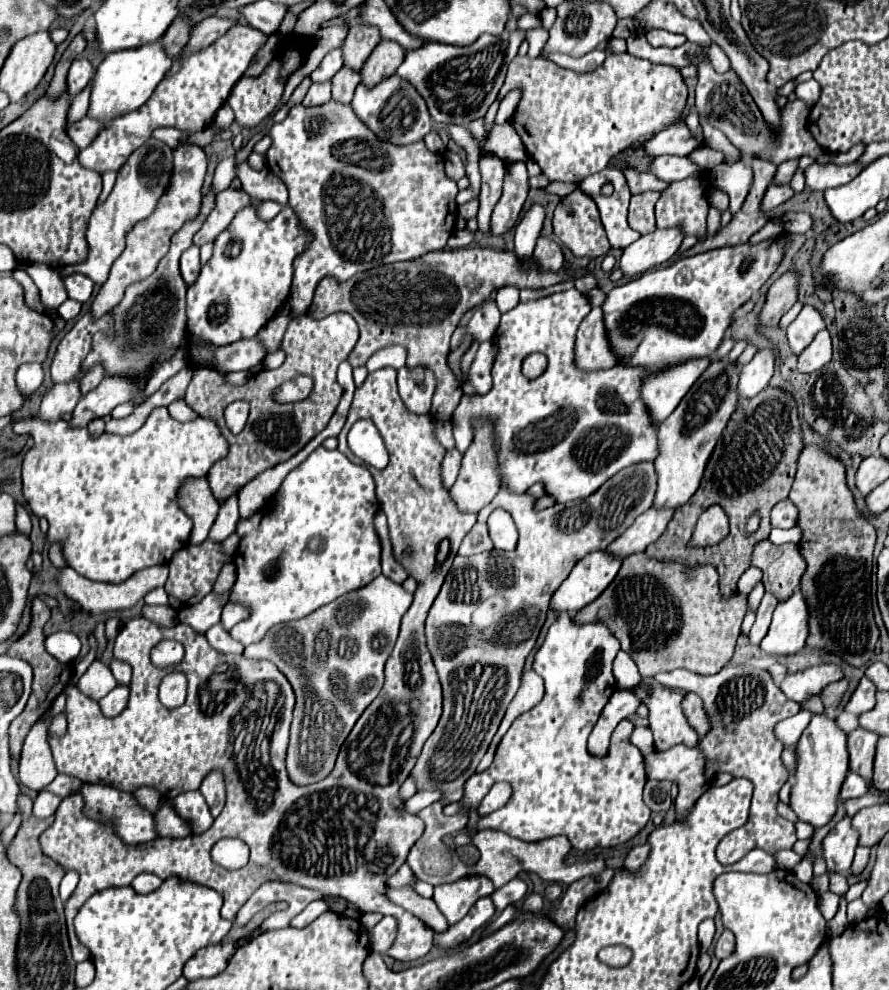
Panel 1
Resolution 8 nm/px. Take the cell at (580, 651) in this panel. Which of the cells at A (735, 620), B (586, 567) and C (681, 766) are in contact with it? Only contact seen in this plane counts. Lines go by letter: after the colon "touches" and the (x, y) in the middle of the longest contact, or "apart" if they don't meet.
A: touches (603, 625)
B: touches (565, 612)
C: touches (645, 767)

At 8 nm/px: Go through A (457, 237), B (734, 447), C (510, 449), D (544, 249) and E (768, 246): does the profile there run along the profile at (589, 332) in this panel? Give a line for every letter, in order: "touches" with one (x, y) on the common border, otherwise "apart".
A: apart
B: apart
C: touches (575, 342)
D: apart
E: touches (605, 330)

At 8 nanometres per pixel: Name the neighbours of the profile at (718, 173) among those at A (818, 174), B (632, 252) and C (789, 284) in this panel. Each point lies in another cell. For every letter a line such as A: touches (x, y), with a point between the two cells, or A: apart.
A: apart
B: apart
C: apart

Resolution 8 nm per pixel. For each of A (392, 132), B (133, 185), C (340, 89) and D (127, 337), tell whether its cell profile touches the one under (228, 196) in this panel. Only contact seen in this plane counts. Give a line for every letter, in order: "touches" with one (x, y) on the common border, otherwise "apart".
A: apart
B: apart
C: apart
D: touches (205, 220)

